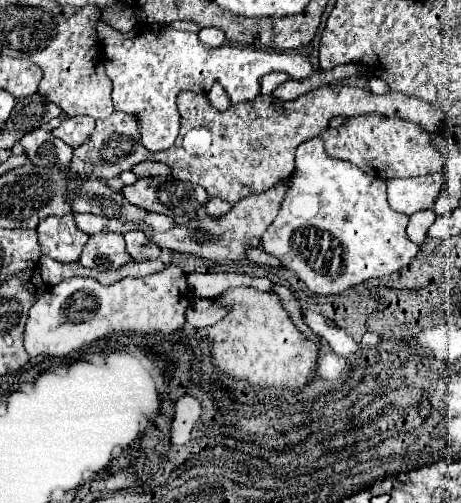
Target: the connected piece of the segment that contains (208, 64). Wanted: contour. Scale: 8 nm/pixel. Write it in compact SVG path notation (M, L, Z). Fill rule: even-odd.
M107 21L95 23L99 43L103 45L103 63L113 81L115 111L133 115L139 121L141 145L151 153L169 149L179 135L181 118L175 99L179 91L207 93L213 83L221 83L233 103L249 101L259 95L261 75L271 71L285 71L293 79L303 79L315 73L315 67L303 55L259 51L253 47L221 45L209 47L199 41L195 33L177 31L169 25L139 23L131 31L121 33Z

